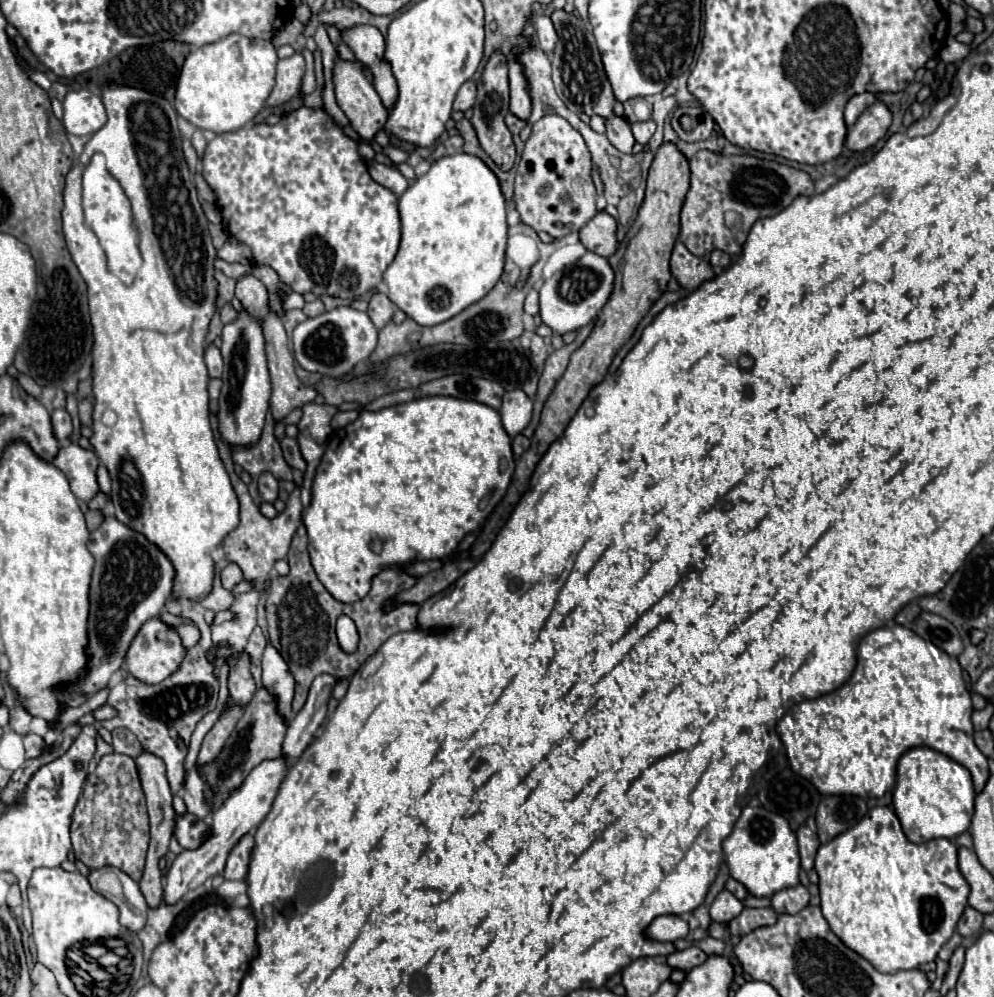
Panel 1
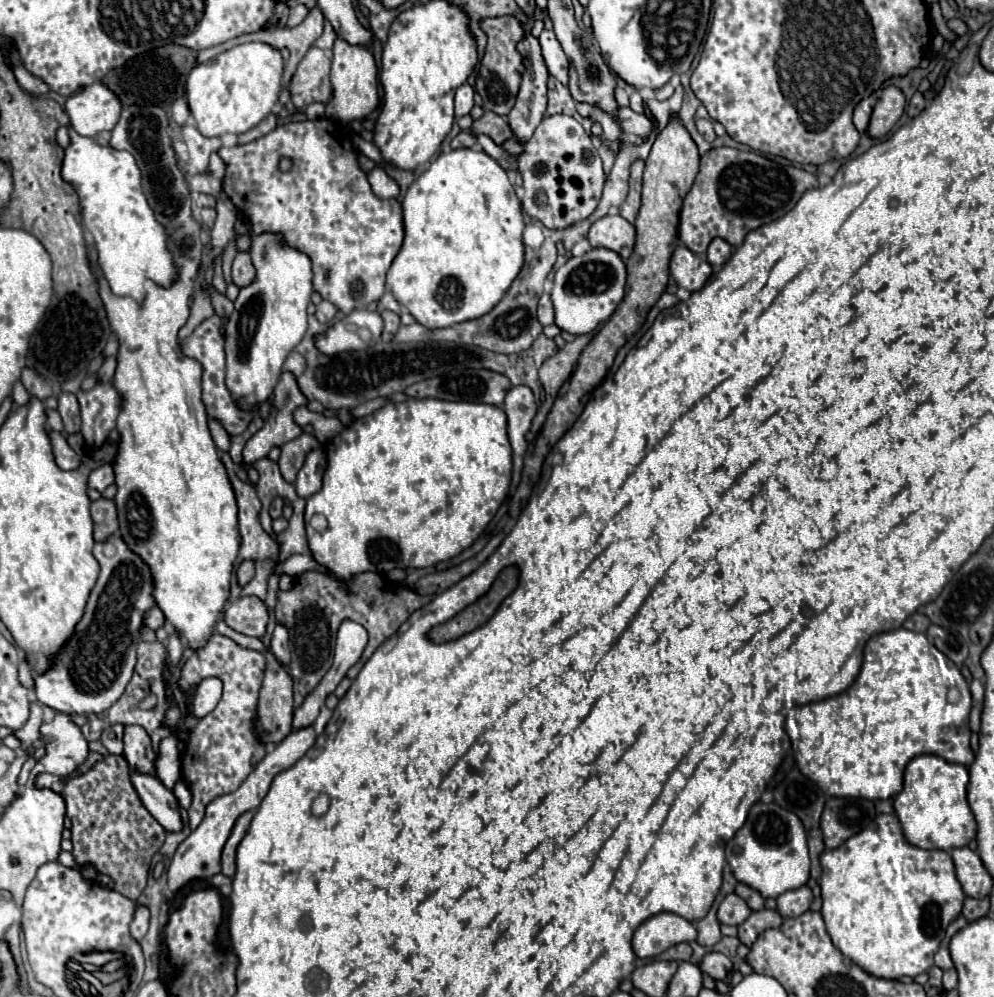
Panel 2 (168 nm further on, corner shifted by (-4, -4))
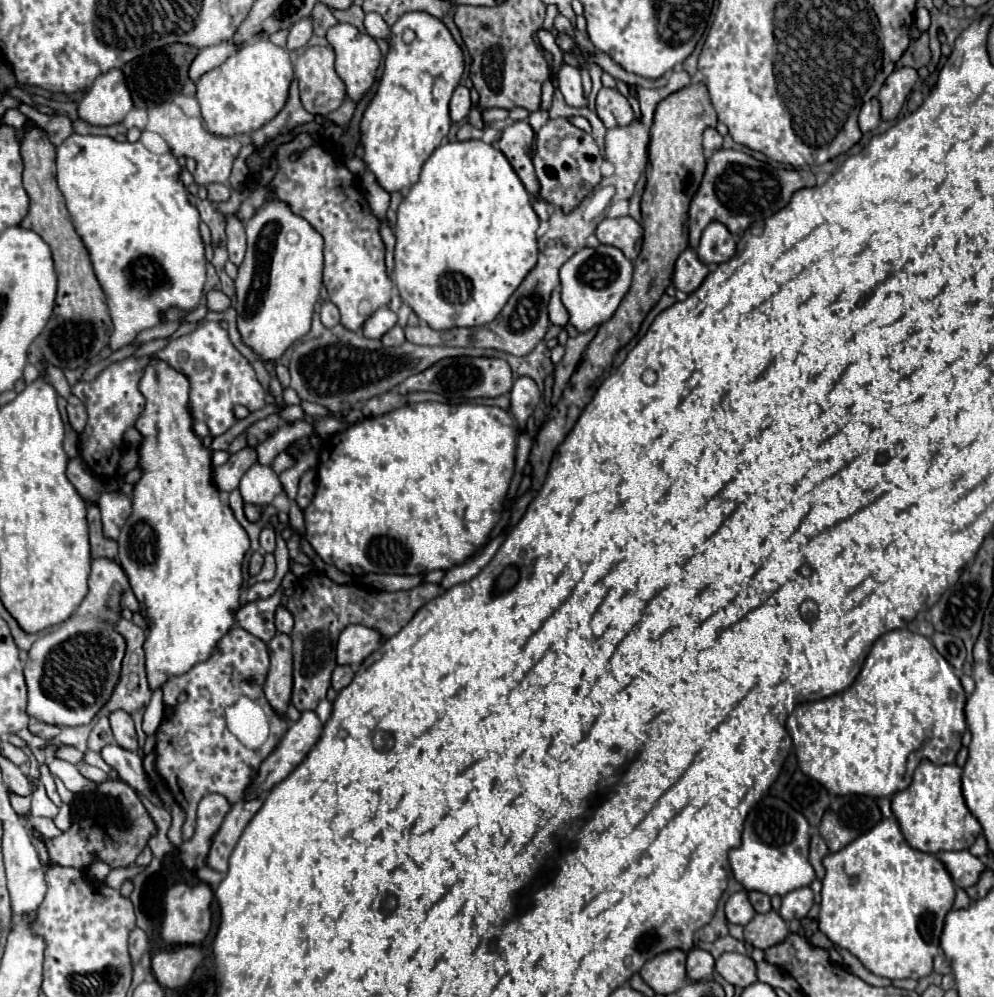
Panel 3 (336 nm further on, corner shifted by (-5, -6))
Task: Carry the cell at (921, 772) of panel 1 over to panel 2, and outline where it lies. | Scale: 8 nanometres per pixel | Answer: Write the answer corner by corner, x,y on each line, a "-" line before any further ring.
937,755
913,757
905,769
903,791
893,801
907,841
921,849
951,851
955,847
965,847
977,833
977,823
967,801
967,787
967,767
949,763

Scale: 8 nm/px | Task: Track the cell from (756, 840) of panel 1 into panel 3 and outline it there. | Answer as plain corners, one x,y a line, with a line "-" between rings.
764,797
746,817
742,845
730,849
728,859
734,877
746,891
762,891
766,895
786,895
814,881
814,869
808,861
810,825
802,813
792,809
780,797

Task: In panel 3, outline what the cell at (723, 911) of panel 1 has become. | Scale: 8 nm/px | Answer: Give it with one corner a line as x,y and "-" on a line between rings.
746,889
730,895
730,899
726,901
726,919
728,919
730,923
746,925
754,915
756,915
756,911
754,911
754,907
750,905
748,891
746,891

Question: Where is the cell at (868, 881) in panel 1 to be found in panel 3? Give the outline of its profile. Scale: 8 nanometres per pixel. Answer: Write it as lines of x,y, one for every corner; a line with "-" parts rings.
882,819
872,831
854,839
838,853
824,857
826,877
822,879
822,901
818,929
838,947
856,955
868,971
888,979
920,979
932,973
932,961
940,953
944,917
954,903
954,883
944,865
928,853
912,849
896,819

